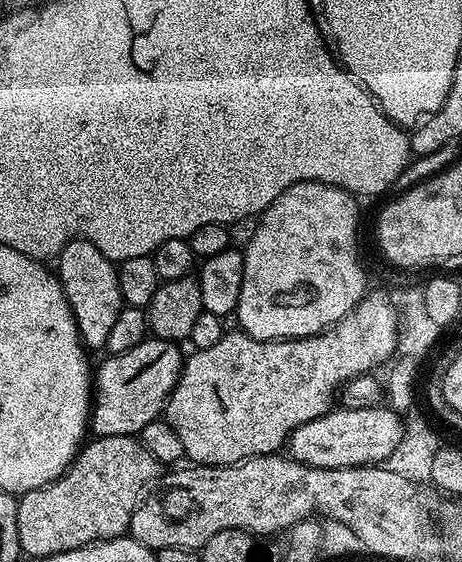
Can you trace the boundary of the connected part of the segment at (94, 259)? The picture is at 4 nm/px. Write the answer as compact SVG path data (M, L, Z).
M73 239L60 251L57 264L57 276L65 291L65 299L75 316L79 337L88 350L102 350L107 344L113 323L117 323L117 315L121 315L125 308L116 262L101 255L101 251L97 251L93 243Z

